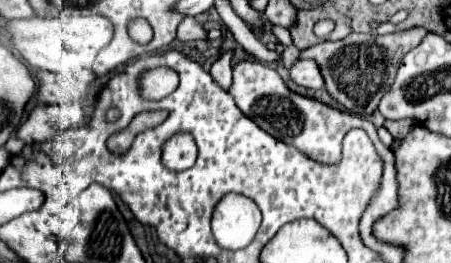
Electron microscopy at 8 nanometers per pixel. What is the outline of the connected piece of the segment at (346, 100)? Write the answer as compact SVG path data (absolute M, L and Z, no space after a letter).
M409 29L391 35L359 35L351 33L341 41L323 41L301 51L299 59L313 59L323 73L327 93L347 111L355 115L373 115L379 99L387 93L395 79L399 63L407 51L417 47L427 35L425 29Z

